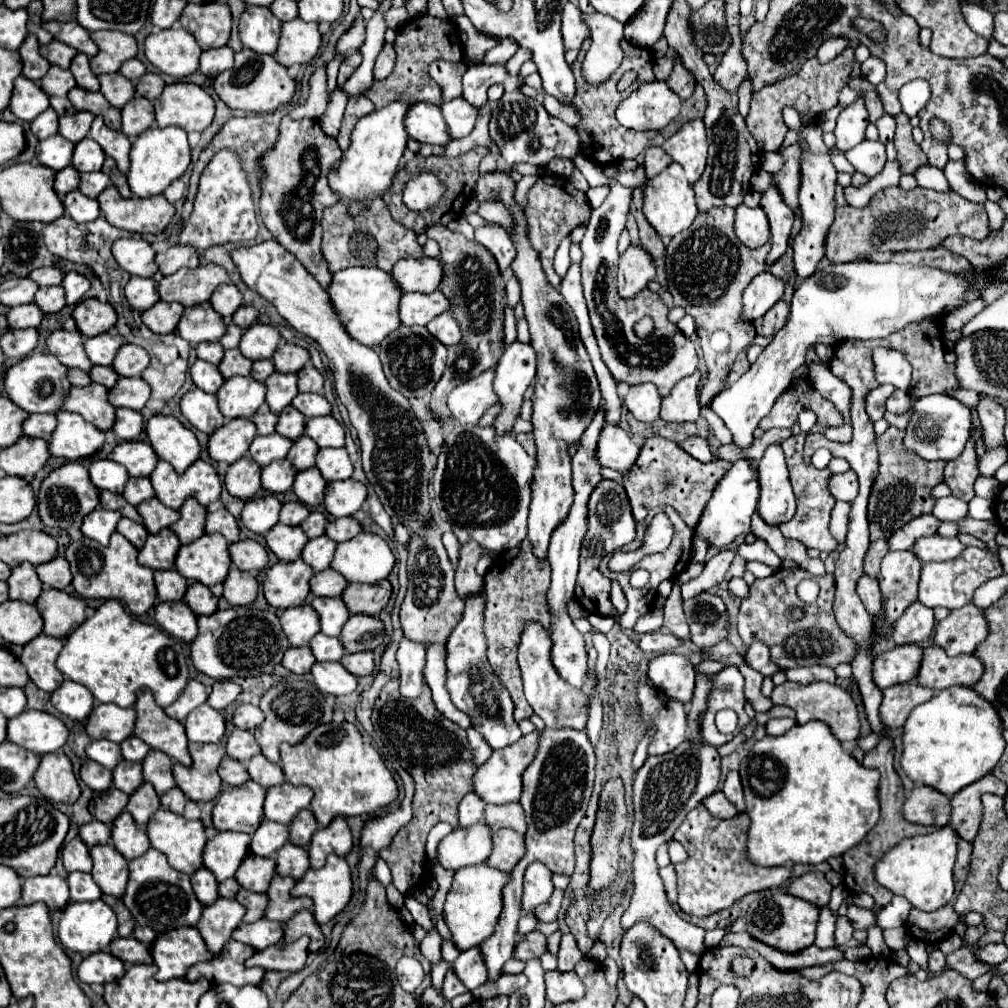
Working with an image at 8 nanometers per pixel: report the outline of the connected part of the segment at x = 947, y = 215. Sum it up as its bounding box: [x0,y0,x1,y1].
[826,188,988,264]

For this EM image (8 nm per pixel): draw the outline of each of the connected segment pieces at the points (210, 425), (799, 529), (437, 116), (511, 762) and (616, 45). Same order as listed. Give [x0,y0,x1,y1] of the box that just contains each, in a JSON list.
[[180,388,226,434],[780,432,838,552],[406,102,452,144],[474,730,540,804],[582,14,624,84]]

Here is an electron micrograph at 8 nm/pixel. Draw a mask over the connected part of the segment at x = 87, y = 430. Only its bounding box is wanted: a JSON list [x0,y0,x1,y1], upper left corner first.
[50,412,104,460]

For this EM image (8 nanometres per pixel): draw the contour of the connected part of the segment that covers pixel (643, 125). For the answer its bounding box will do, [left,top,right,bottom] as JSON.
[616,82,682,130]

